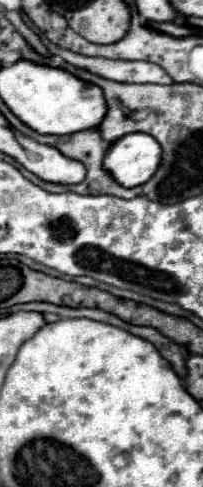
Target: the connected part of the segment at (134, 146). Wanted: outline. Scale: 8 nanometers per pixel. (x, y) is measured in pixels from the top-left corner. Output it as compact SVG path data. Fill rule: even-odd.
M144 132L126 134L114 142L106 154L104 168L126 188L146 184L160 166L162 148Z

